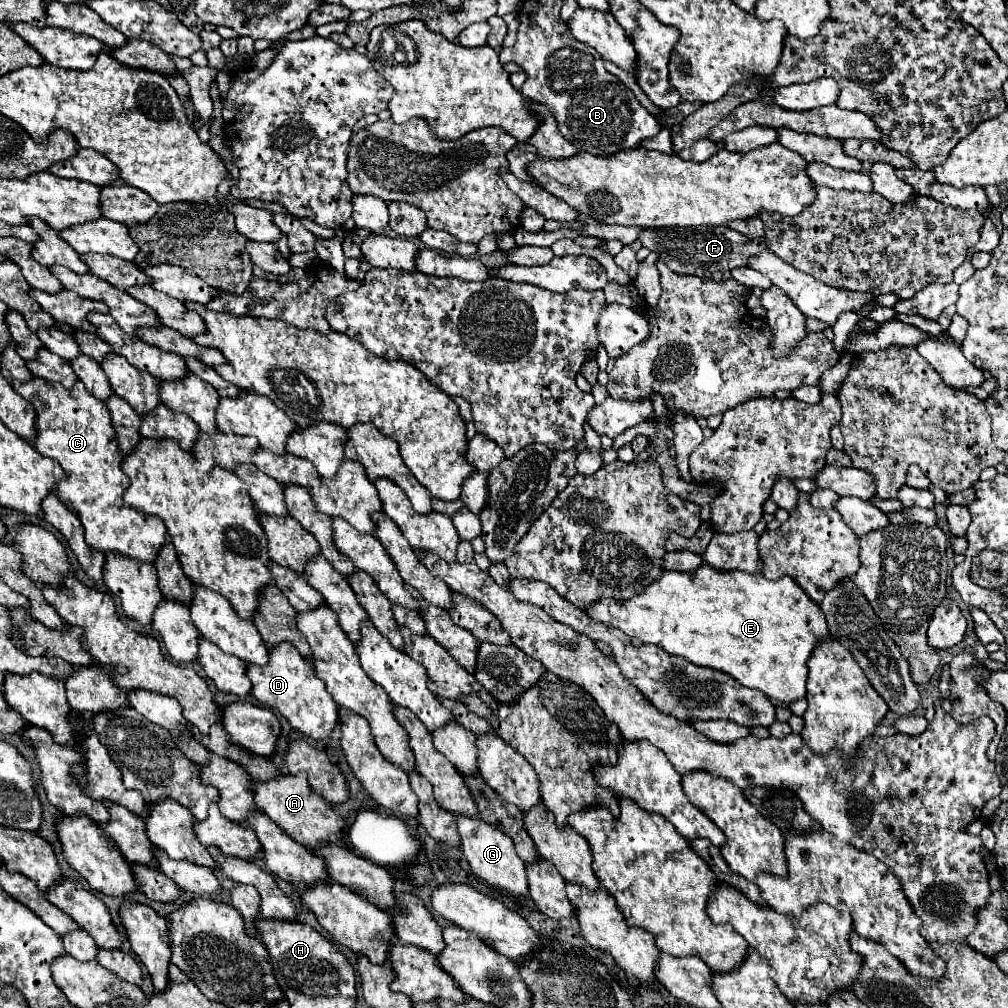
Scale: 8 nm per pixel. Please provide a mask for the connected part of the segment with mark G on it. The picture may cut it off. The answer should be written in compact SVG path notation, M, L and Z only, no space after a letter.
M457 816L457 828L461 834L461 852L467 858L471 870L489 882L493 888L507 892L509 896L527 896L529 884L527 884L527 872L523 860L517 856L513 848L513 840L505 836L501 830L489 826L481 818L469 818L469 816Z

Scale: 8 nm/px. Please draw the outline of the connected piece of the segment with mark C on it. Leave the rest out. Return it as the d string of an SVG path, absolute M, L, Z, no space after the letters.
M41 378L31 382L11 382L15 392L33 402L37 410L37 438L33 446L47 458L61 464L67 478L57 482L55 492L59 500L75 510L83 528L85 542L93 550L117 552L125 558L153 564L159 550L167 542L167 528L157 516L147 516L123 502L123 492L129 486L129 478L121 470L123 454L117 450L117 434L113 434L113 424L109 410L103 400L97 400L77 382L71 390L61 384L49 384Z

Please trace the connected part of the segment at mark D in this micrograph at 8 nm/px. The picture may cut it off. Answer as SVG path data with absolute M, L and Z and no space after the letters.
M281 642L271 650L271 658L267 666L253 666L249 664L247 676L253 678L253 696L273 710L277 710L281 716L287 718L293 730L313 738L313 740L325 740L331 736L333 728L339 724L339 708L333 700L333 696L327 692L325 684L315 678L313 666L299 654L299 650L289 644Z

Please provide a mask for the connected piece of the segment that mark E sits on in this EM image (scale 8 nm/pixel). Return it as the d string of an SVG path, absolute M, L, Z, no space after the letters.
M701 564L693 574L665 570L663 576L647 586L643 594L627 602L617 602L613 598L599 600L587 610L587 614L593 620L623 630L629 638L639 638L643 644L657 644L671 654L697 662L699 666L723 670L743 686L761 690L769 698L785 704L807 696L807 660L819 642L831 640L825 614L821 614L819 604L813 602L801 586L793 582L793 578L783 576L773 582L761 574L745 574L741 570L719 572L709 564Z

